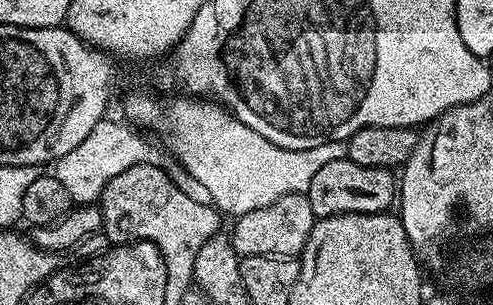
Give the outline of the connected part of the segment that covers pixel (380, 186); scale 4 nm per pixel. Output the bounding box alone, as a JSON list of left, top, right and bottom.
[305,158,397,219]

